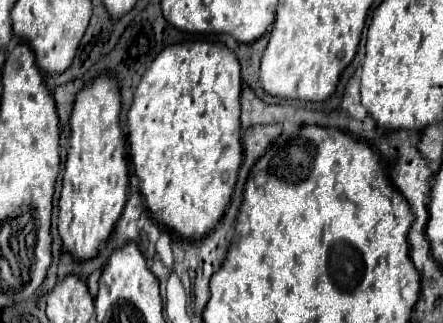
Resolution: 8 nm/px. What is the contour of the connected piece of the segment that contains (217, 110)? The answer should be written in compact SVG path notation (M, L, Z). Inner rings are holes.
M203 42L173 44L165 48L147 68L135 90L133 106L127 114L131 164L149 210L159 214L161 222L179 236L201 238L211 232L229 204L243 158L239 136L239 96L241 76L235 54L221 46Z

